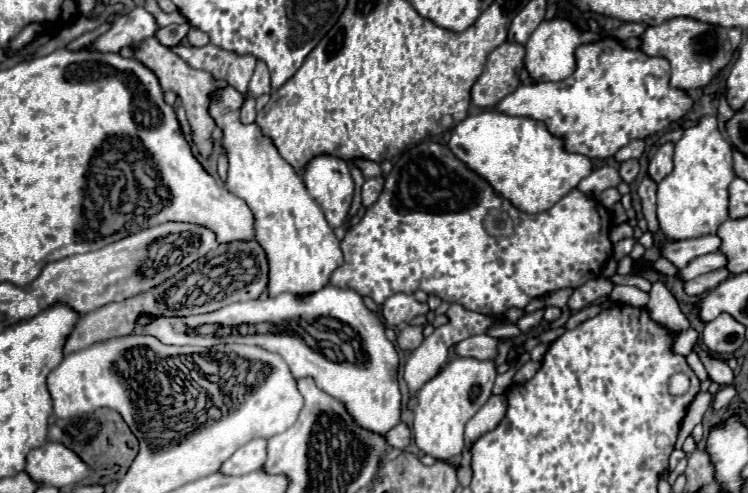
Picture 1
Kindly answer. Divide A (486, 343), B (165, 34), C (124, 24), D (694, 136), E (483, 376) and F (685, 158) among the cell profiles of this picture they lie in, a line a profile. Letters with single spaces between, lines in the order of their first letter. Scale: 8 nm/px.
A
B
C
D F
E

